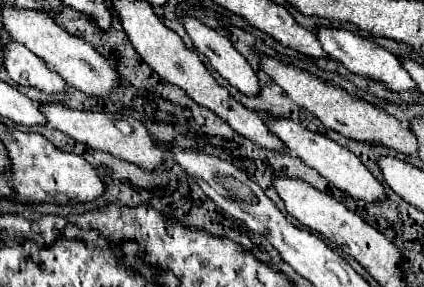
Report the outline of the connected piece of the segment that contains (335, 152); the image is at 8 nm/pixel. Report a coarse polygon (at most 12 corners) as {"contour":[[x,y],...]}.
{"contour":[[261,116],[293,156],[355,200],[387,200],[351,150],[293,120]]}

